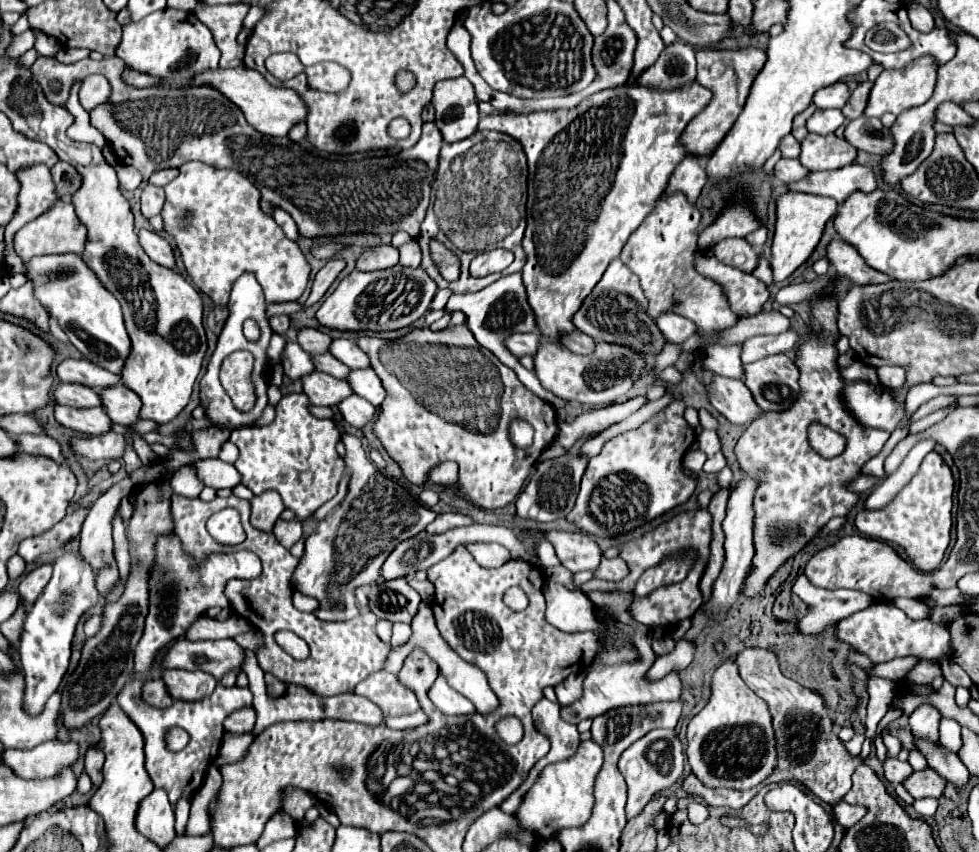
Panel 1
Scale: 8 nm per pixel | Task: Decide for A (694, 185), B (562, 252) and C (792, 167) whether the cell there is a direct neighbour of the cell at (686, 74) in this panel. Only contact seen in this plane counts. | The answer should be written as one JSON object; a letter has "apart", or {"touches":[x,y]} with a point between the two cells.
{"A":"apart","B":{"touches":[668,89]},"C":"apart"}

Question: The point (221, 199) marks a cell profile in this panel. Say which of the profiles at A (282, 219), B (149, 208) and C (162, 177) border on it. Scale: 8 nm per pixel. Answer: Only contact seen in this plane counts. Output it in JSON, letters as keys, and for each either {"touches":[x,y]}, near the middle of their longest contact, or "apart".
{"A":{"touches":[281,229]},"B":{"touches":[164,200]},"C":{"touches":[174,178]}}

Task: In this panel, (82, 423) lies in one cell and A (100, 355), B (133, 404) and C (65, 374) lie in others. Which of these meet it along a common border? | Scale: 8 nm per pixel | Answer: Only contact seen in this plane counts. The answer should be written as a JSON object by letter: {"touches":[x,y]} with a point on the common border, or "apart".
{"A":"apart","B":{"touches":[105,413]},"C":"apart"}

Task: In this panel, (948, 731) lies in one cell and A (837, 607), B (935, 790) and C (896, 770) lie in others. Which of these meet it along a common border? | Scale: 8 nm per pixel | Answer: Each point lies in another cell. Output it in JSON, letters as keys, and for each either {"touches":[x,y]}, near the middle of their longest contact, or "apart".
{"A":"apart","B":"apart","C":"apart"}

